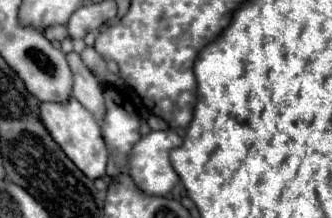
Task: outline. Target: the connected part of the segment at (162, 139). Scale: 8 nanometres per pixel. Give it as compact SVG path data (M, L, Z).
M171 129L151 131L135 143L131 149L131 177L143 193L167 195L173 189L179 175L171 167L169 151L181 143L181 137Z

